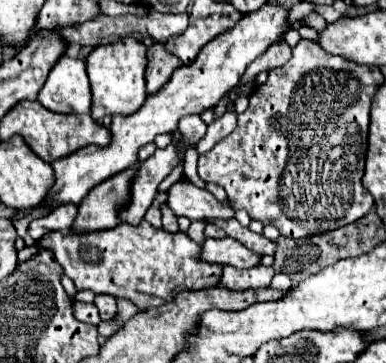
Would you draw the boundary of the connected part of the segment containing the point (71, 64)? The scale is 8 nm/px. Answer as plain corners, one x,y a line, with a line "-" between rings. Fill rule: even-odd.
63,55
39,91
39,103
53,113
89,113
91,89
85,63

